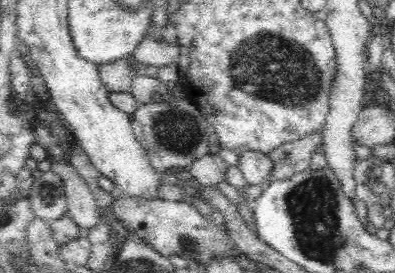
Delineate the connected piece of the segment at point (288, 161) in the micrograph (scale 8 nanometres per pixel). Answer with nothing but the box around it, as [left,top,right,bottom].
[254,134,321,196]

